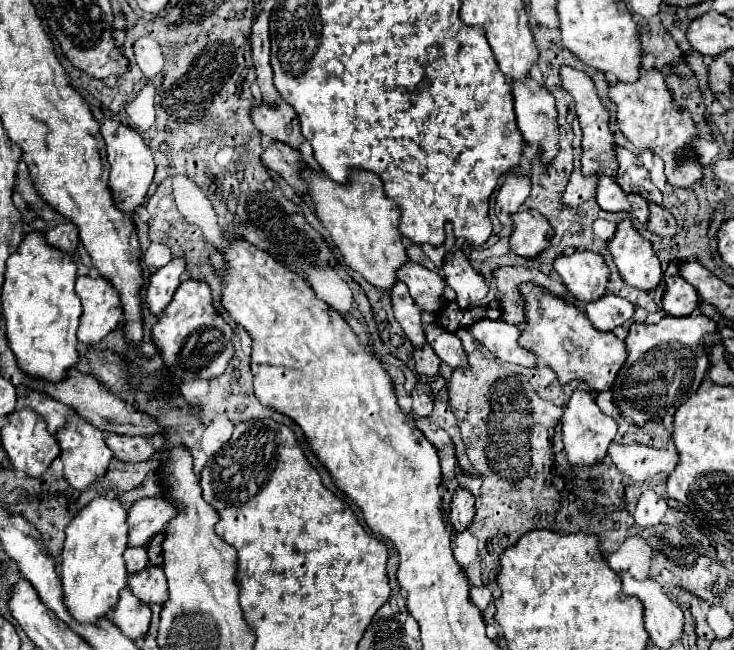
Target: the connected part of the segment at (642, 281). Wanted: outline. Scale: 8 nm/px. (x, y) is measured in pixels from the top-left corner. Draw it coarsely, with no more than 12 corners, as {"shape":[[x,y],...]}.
{"shape":[[626,218],[608,250],[626,284],[652,290],[662,266]]}

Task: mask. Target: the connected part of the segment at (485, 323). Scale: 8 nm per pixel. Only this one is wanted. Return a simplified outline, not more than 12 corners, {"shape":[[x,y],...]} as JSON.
{"shape":[[494,306],[494,320],[468,330],[496,358],[536,366],[536,356],[516,340],[518,326],[506,324]]}

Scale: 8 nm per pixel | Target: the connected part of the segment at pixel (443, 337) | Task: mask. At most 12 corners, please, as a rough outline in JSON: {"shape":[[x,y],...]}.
{"shape":[[422,324],[426,340],[450,368],[466,366],[456,334]]}

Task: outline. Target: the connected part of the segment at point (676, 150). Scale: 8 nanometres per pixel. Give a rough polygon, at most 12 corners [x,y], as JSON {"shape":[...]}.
{"shape":[[664,76],[608,84],[622,134],[664,160],[672,186],[702,178],[688,112]]}

